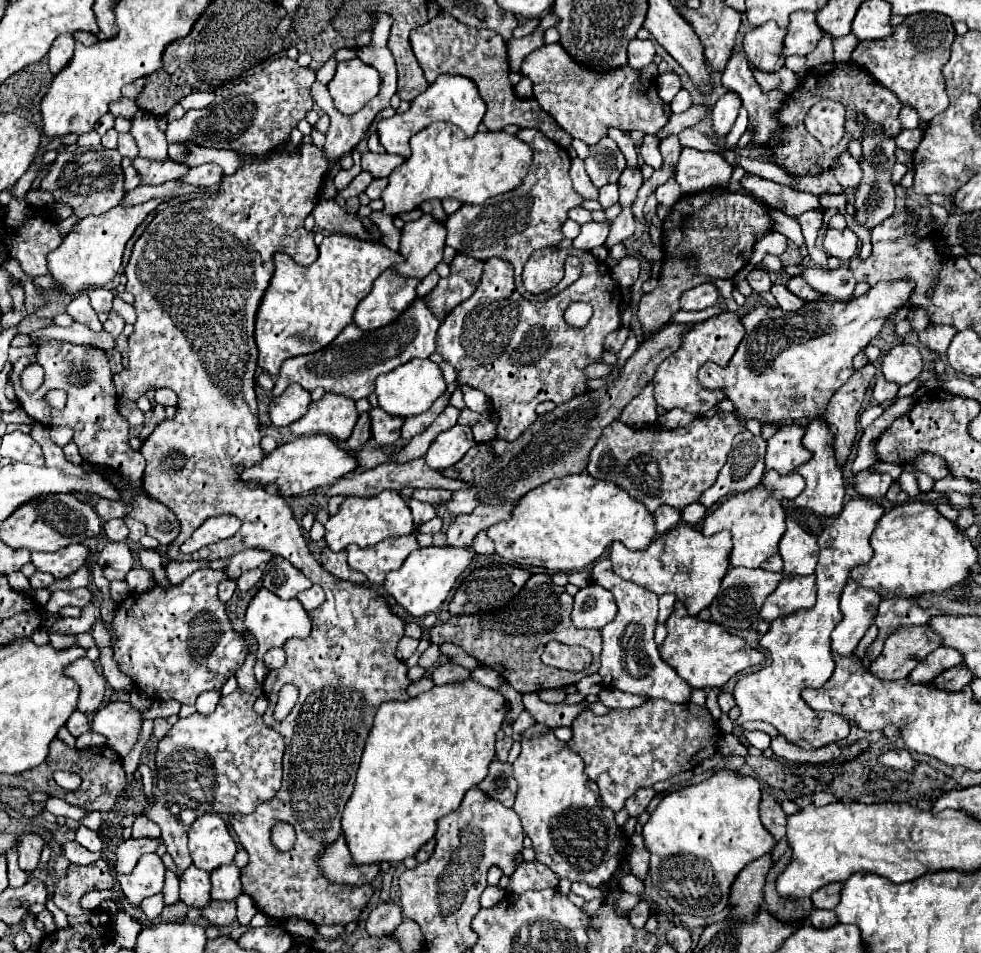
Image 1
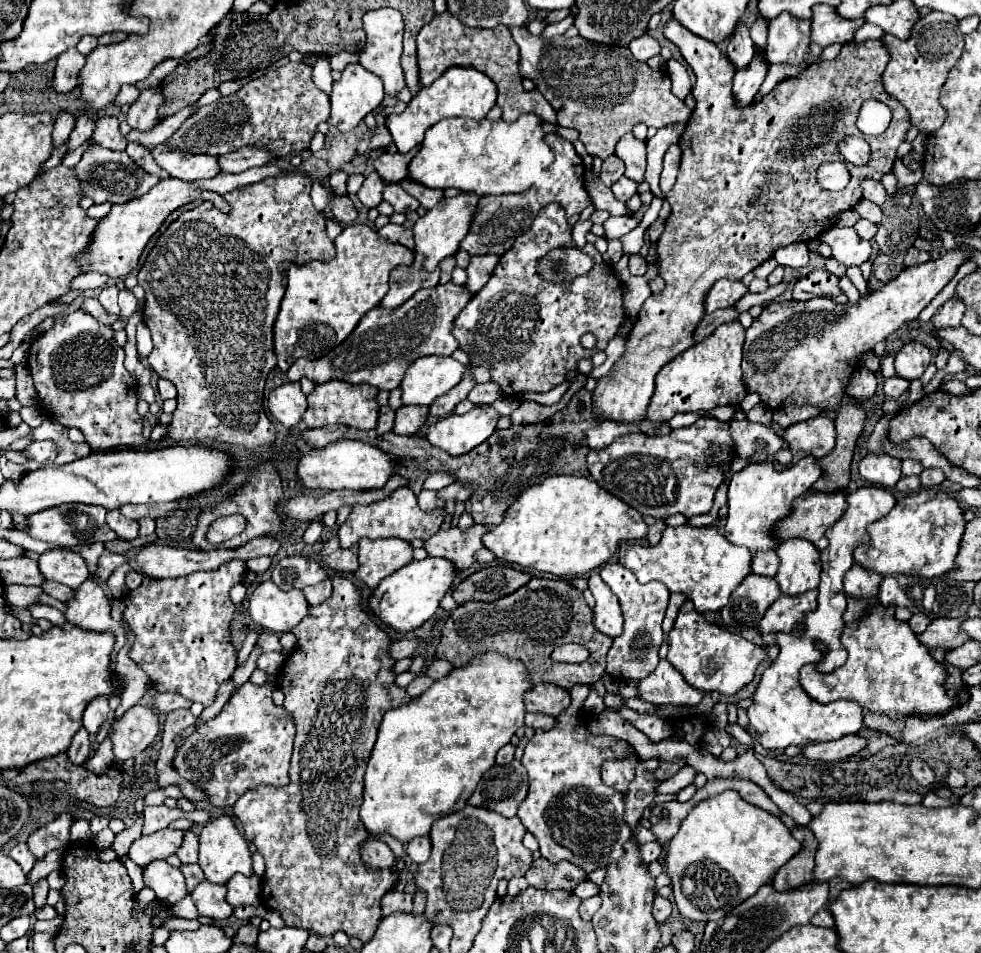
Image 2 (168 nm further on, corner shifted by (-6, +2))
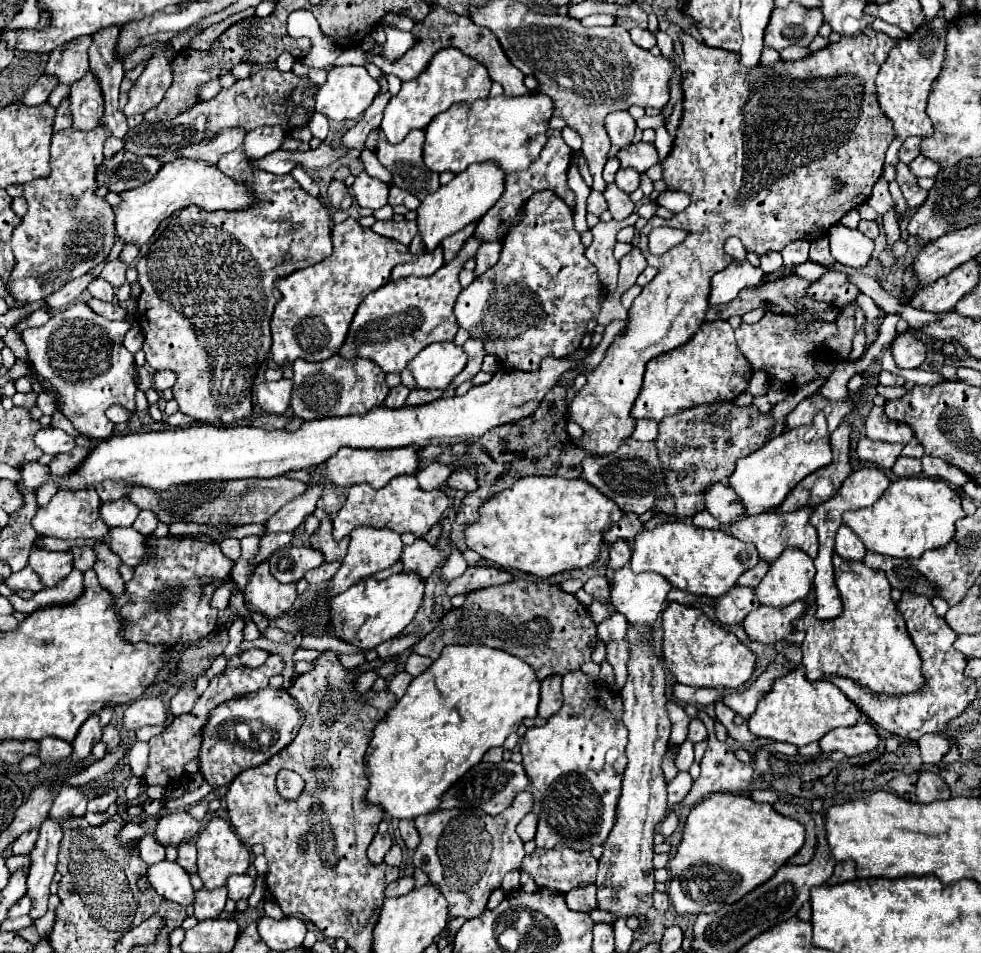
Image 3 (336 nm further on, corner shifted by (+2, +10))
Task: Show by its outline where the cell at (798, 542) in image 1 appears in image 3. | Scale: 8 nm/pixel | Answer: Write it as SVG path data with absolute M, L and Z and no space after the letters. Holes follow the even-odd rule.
M788 549L772 565L760 585L754 589L756 601L768 607L788 607L808 595L814 579L814 563L800 549Z

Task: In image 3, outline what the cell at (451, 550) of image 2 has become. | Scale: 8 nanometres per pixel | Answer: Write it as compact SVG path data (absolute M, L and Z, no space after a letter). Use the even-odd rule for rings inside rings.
M416 539L414 545L404 547L400 561L402 561L402 573L416 573L420 579L428 579L430 573L446 559L446 553L438 547L432 547L424 539Z

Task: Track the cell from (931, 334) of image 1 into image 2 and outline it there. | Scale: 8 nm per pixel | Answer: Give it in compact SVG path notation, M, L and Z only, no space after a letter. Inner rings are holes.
M950 299L946 301L932 317L932 327L934 329L944 329L944 327L960 327L964 315L964 303Z

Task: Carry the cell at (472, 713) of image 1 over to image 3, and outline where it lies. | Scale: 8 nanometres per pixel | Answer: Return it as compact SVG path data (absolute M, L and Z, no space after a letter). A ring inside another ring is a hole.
M448 645L440 657L418 677L412 679L404 697L390 709L388 717L374 729L374 737L368 749L368 795L366 801L380 805L390 817L414 819L418 815L432 813L442 793L456 783L468 769L478 765L484 753L492 747L500 747L504 739L526 717L538 715L540 703L540 679L534 669L498 649L484 645Z

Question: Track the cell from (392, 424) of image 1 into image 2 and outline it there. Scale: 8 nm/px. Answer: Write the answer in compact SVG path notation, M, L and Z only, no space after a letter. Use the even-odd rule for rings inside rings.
M400 407L396 411L396 421L394 421L394 433L396 435L416 435L422 425L428 419L428 407Z

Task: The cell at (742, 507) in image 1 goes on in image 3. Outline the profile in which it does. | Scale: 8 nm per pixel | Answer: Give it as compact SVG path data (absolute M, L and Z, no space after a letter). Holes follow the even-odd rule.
M818 413L810 425L786 429L782 435L770 439L764 447L742 457L736 463L736 469L730 477L730 487L740 495L744 501L746 515L758 515L764 511L776 509L784 501L784 497L796 487L806 475L826 467L832 463L832 449L830 449L830 433L824 413ZM814 433L812 439L808 435Z

